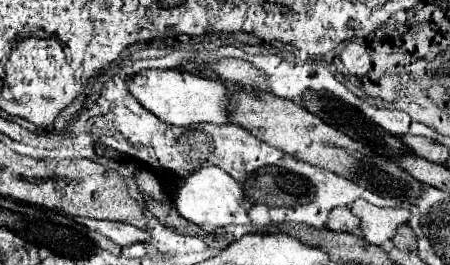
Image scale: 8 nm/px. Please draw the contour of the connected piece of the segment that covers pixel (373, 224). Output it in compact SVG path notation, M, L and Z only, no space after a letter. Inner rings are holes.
M356 200L350 210L362 220L362 234L364 238L370 242L370 244L376 244L376 246L382 246L386 240L392 240L398 226L406 224L408 218L410 218L410 210L408 208L378 208L374 204L368 204L366 200Z

